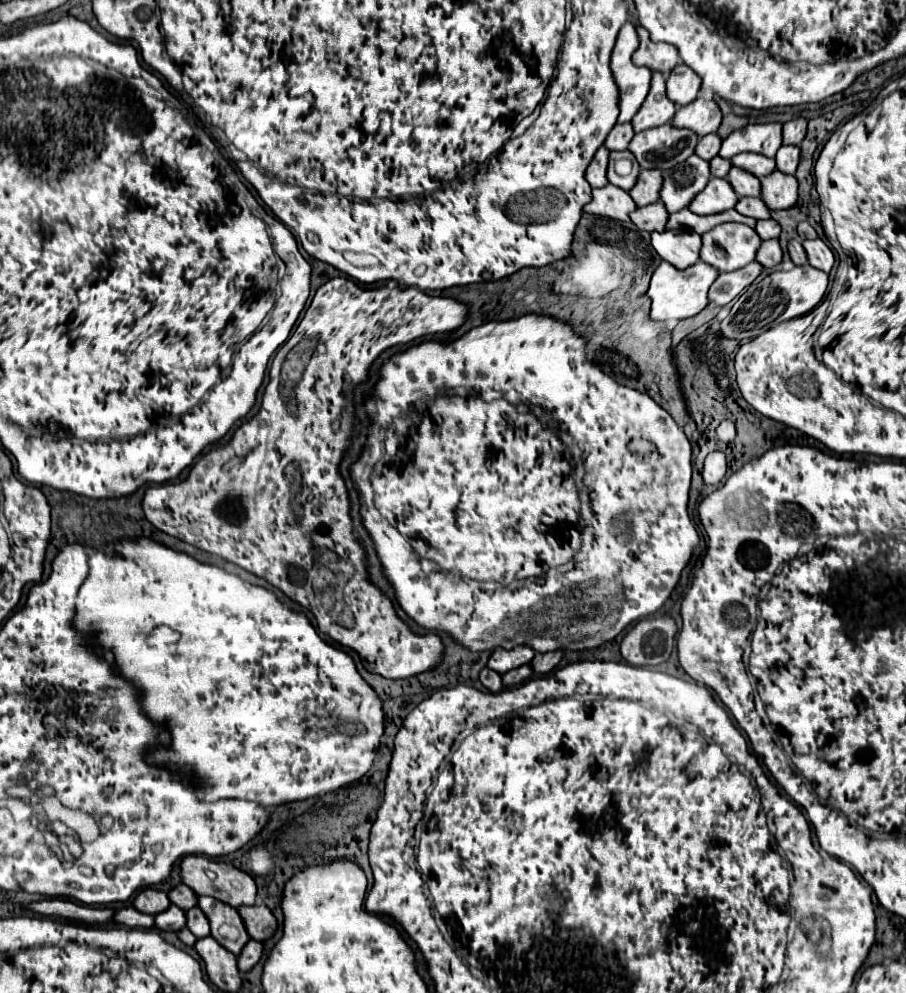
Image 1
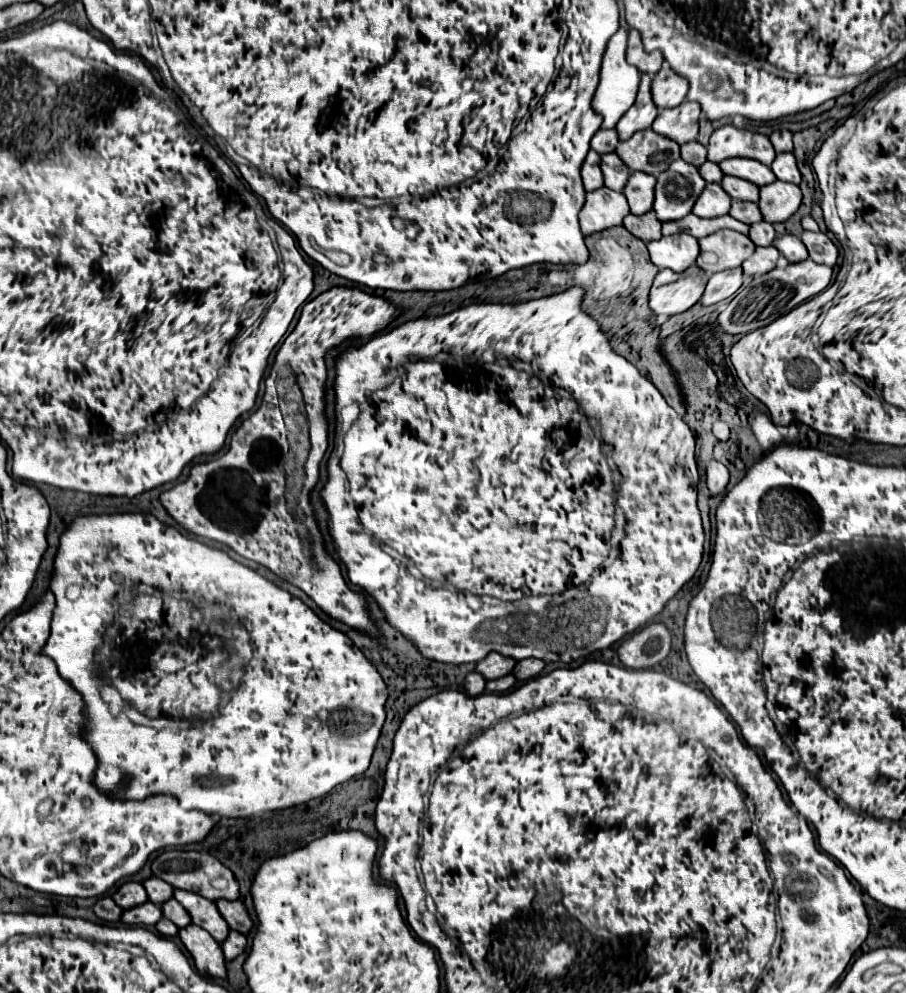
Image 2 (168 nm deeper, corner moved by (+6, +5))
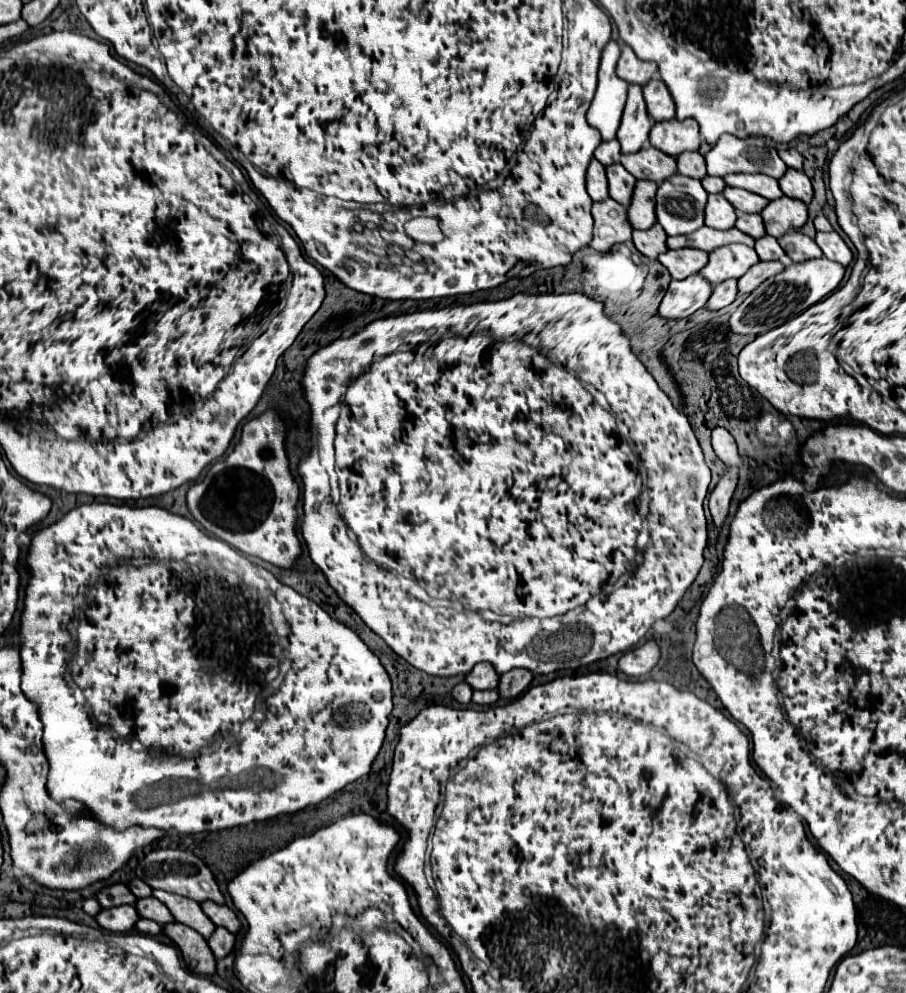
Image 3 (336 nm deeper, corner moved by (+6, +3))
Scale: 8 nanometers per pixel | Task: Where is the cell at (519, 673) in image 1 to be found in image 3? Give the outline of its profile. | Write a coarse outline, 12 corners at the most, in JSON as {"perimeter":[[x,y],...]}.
{"perimeter":[[482,690],[472,694],[478,706],[490,706],[498,702],[496,690]]}

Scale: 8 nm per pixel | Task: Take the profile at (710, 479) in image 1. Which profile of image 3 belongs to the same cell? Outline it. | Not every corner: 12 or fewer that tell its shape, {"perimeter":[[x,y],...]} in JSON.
{"perimeter":[[728,470],[710,494],[708,508],[722,528],[738,472]]}

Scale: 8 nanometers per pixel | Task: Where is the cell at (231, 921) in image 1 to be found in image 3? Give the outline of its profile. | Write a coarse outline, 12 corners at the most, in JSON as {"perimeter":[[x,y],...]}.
{"perimeter":[[152,890],[176,922],[208,938],[216,926],[198,902]]}

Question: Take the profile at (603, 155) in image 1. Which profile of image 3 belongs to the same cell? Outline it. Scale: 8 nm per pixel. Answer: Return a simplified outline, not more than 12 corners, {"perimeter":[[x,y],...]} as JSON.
{"perimeter":[[596,158],[586,174],[594,202],[608,198],[606,172]]}

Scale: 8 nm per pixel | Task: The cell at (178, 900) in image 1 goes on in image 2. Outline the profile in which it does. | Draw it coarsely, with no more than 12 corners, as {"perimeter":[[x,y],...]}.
{"perimeter":[[148,878],[144,888],[150,902],[166,902],[174,888],[160,878]]}

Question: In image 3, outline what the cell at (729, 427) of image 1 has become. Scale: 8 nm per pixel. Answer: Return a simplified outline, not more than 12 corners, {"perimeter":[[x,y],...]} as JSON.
{"perimeter":[[726,428],[712,430],[712,448],[728,468],[740,468],[742,456]]}

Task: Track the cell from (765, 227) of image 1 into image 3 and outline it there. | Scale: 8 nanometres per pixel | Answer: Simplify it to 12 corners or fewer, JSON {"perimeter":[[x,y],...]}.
{"perimeter":[[774,236],[756,240],[758,258],[764,262],[786,256]]}

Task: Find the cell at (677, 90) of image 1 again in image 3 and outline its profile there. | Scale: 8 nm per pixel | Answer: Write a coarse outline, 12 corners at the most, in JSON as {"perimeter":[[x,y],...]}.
{"perimeter":[[662,80],[642,88],[654,122],[674,118],[674,100]]}

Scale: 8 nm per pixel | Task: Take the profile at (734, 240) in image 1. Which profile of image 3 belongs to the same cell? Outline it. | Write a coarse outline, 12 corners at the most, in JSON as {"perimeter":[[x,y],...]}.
{"perimeter":[[728,244],[700,274],[712,286],[738,280],[756,262],[754,248]]}

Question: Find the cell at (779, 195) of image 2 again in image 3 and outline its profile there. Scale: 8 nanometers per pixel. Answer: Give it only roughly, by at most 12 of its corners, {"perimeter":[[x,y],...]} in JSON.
{"perimeter":[[788,196],[772,200],[762,210],[766,232],[780,238],[802,228],[808,212]]}

